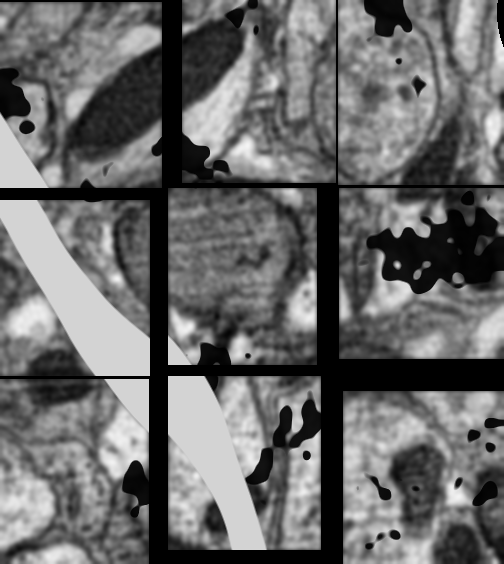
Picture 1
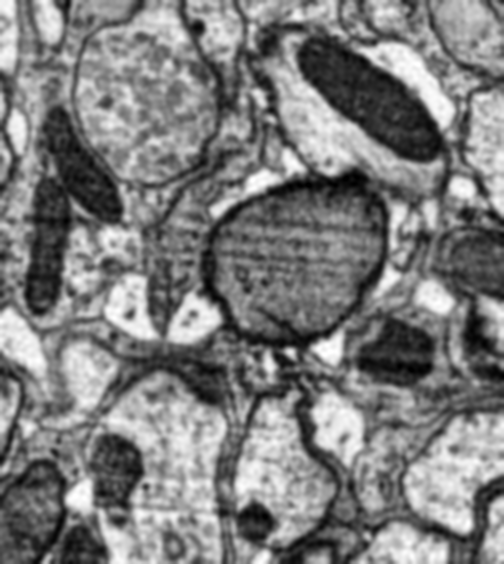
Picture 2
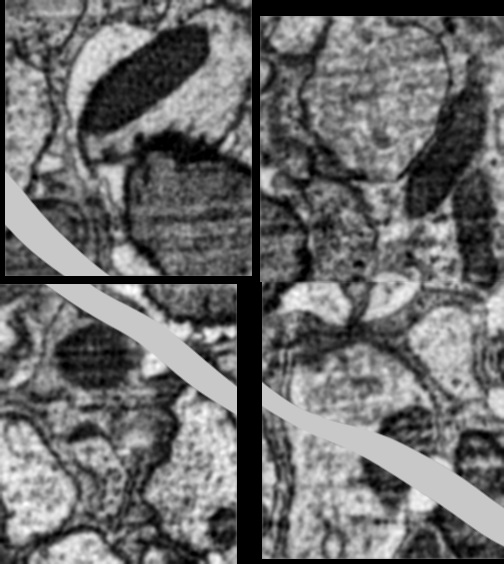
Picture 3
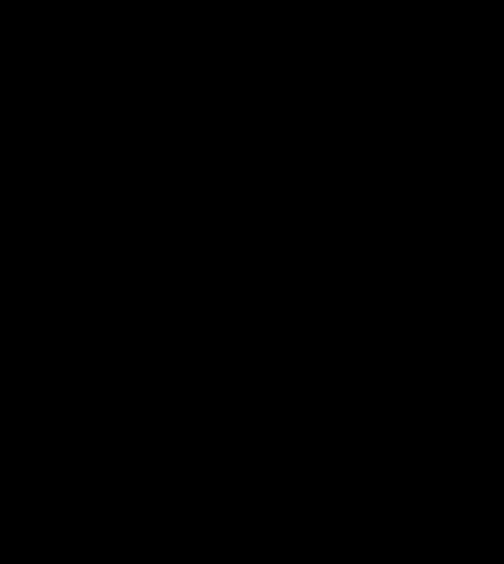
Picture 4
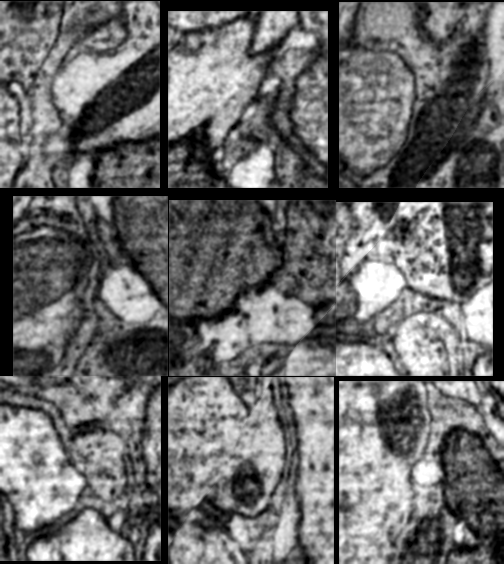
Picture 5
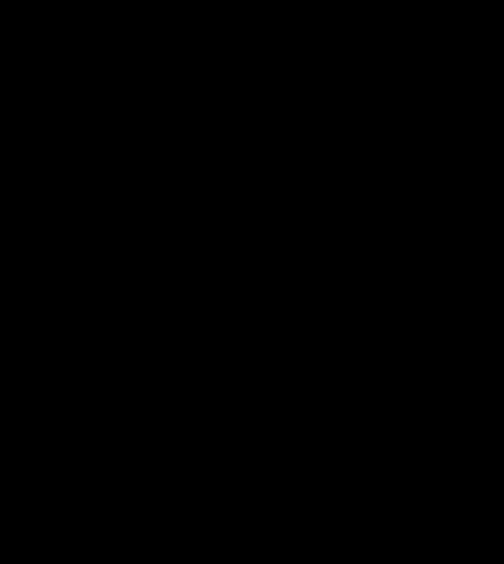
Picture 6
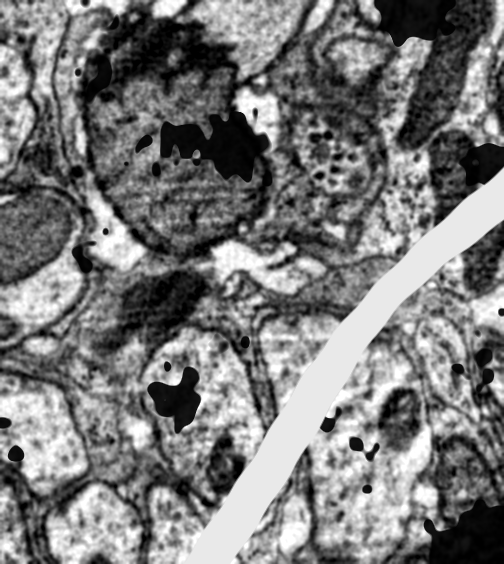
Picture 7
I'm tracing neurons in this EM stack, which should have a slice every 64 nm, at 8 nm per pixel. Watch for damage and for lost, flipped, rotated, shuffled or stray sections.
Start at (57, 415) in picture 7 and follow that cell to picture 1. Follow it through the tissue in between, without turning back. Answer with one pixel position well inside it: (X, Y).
(14, 507)

